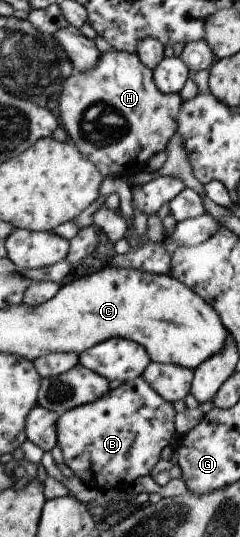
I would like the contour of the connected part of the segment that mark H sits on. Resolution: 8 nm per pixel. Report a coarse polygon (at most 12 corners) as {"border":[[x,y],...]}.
{"border":[[101,53],[57,95],[69,142],[130,177],[176,132],[133,53]]}

